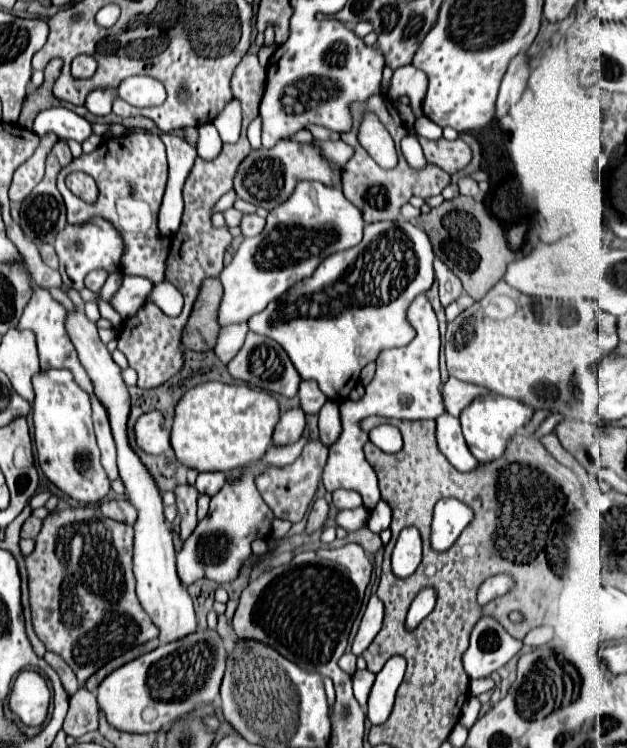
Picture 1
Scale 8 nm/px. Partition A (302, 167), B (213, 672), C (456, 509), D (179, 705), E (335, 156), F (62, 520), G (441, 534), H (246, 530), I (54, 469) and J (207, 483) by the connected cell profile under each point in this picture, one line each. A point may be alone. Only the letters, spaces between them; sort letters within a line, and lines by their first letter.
A
B D
C G
E
F
H
I
J

